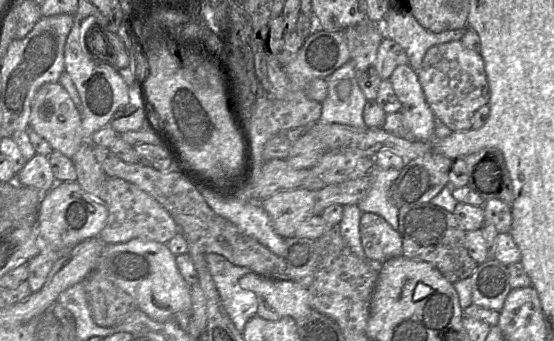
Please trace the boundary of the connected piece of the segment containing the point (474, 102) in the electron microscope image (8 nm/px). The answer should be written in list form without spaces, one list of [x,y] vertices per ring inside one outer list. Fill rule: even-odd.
[[[461,40],[432,46],[426,52],[417,71],[425,99],[435,117],[439,118],[452,132],[472,129],[472,117],[482,106],[488,105],[490,93],[483,59],[480,53],[465,48]]]

